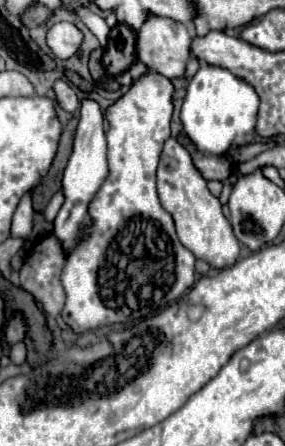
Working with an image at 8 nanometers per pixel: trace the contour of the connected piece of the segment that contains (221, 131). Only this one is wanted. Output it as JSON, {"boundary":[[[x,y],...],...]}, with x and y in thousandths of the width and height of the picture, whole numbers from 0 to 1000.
{"boundary":[[[705,143],[656,193],[656,215],[635,242],[635,274],[698,341],[789,345],[811,323],[846,327],[853,318],[881,318],[895,300],[902,242],[909,215],[867,184],[839,179],[789,152]]]}

